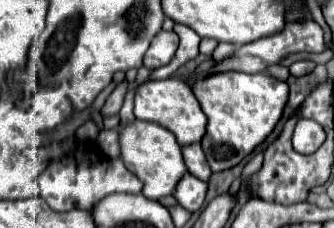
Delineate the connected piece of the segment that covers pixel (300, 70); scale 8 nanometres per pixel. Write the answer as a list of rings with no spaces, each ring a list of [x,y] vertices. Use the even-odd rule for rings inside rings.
[[[299,60],[294,62],[290,67],[290,74],[296,77],[303,76],[307,73],[310,73],[316,64],[310,60]]]

